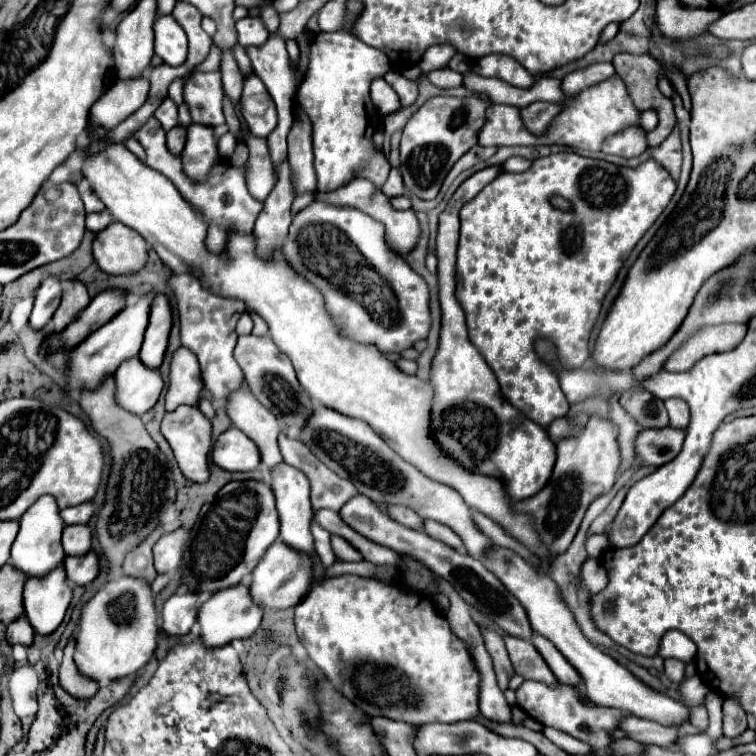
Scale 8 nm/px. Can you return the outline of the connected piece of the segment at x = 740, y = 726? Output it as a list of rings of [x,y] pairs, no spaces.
[[[724,697],[724,737],[740,737],[746,729],[746,713],[742,707],[734,699]]]

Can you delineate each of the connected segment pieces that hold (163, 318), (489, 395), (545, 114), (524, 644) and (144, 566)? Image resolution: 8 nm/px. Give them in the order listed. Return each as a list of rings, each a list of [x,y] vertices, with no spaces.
[[[156,295],[150,311],[150,323],[140,349],[140,359],[148,367],[160,367],[172,329],[172,307],[166,295]]]
[[[486,167],[472,177],[468,177],[452,195],[448,207],[440,215],[440,229],[438,229],[438,285],[440,285],[440,307],[442,307],[442,331],[440,331],[440,347],[432,363],[432,385],[436,391],[434,397],[434,437],[436,441],[464,467],[484,473],[484,475],[496,475],[504,481],[506,491],[514,501],[526,499],[534,493],[538,493],[550,479],[552,467],[556,461],[556,445],[548,437],[548,431],[540,427],[538,423],[530,421],[526,415],[522,415],[514,405],[510,405],[498,385],[498,379],[494,371],[488,367],[484,357],[478,353],[478,349],[468,339],[466,331],[466,319],[460,303],[454,297],[454,267],[456,267],[456,245],[458,245],[458,229],[460,229],[460,209],[466,201],[472,201],[488,183],[492,183],[502,173],[502,167]]]
[[[538,101],[538,103],[532,103],[528,107],[522,107],[520,117],[522,117],[522,121],[524,121],[524,125],[528,127],[530,133],[542,135],[548,129],[548,125],[554,121],[558,111],[560,111],[560,105]]]
[[[506,635],[504,643],[506,643],[510,661],[512,661],[518,675],[522,675],[524,679],[544,681],[544,683],[550,683],[550,685],[552,685],[552,681],[556,681],[556,677],[548,669],[546,661],[540,657],[540,653],[536,651],[536,647],[530,641]]]
[[[158,527],[136,549],[132,549],[132,553],[128,553],[128,557],[124,559],[124,565],[122,565],[124,575],[138,577],[138,579],[144,579],[148,583],[154,581],[154,577],[158,573],[156,573],[154,563],[152,563],[152,547],[154,547],[154,541],[160,539],[160,535],[162,533],[160,533],[160,527]]]

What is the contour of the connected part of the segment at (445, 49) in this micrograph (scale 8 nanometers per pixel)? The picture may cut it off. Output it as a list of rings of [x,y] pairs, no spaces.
[[[446,43],[446,45],[432,45],[432,49],[426,49],[422,61],[418,63],[420,69],[424,69],[424,73],[430,73],[434,69],[442,69],[458,51]]]

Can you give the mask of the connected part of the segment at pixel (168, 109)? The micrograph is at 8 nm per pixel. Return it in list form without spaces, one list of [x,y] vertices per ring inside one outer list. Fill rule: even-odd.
[[[166,97],[166,99],[162,101],[162,105],[156,109],[154,117],[162,123],[162,127],[164,127],[166,131],[170,131],[172,127],[178,125],[178,107],[176,107],[176,103],[174,103],[170,97]]]

